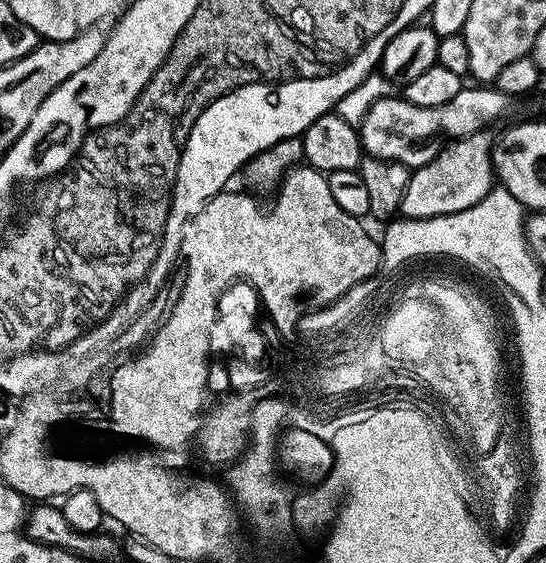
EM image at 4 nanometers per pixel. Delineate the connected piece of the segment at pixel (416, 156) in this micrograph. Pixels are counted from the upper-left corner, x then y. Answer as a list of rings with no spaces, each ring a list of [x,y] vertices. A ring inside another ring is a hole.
[[[466,87],[447,106],[438,108],[420,108],[404,98],[381,99],[359,127],[364,151],[377,160],[402,164],[410,170],[427,166],[450,142],[486,131],[488,124],[495,123],[508,110],[510,97],[496,87],[473,87],[477,88]]]

